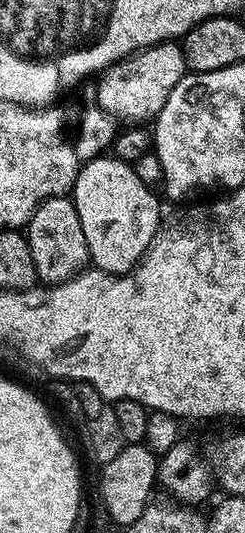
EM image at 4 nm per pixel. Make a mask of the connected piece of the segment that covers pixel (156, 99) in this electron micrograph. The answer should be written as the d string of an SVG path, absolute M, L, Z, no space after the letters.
M177 40L149 45L147 49L140 49L131 57L125 57L105 70L101 78L103 81L97 82L97 108L119 122L126 121L122 123L153 122L164 107L164 103L168 103L172 87L176 87L176 83L180 83L180 79L186 76L187 72L182 46Z

